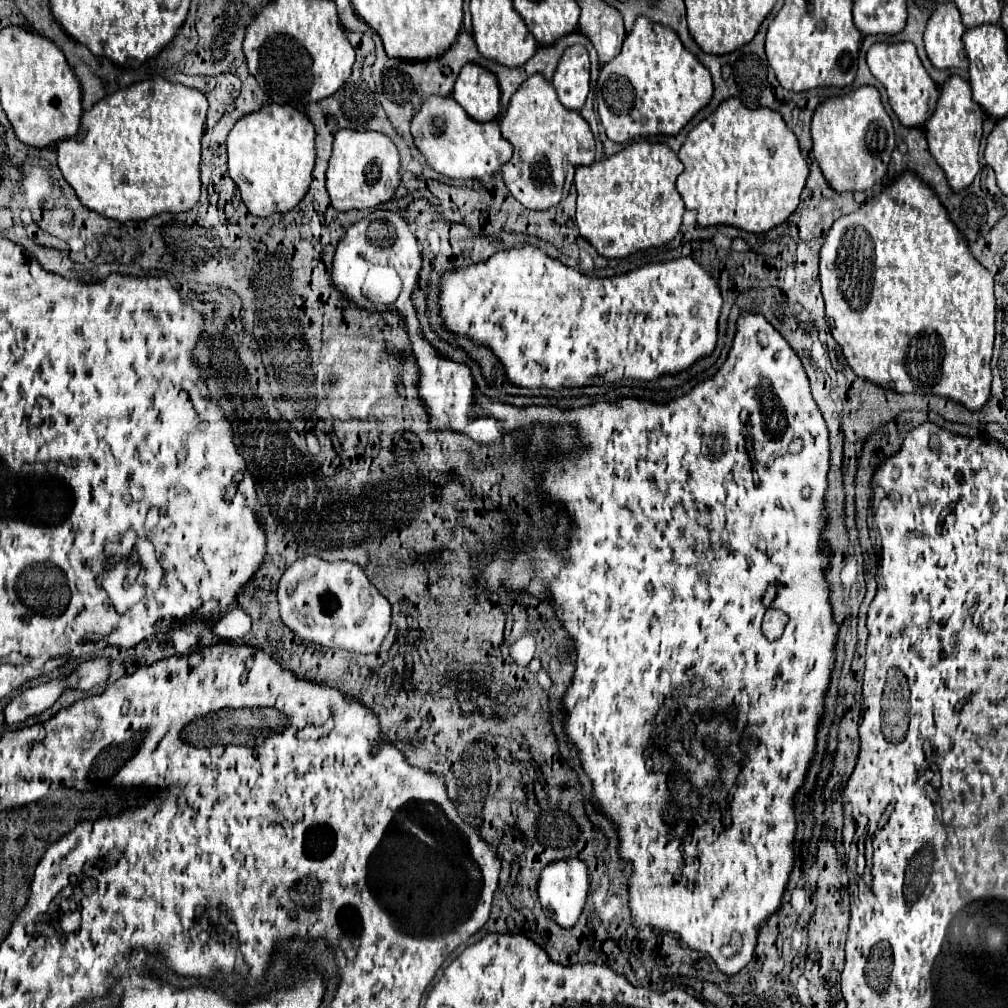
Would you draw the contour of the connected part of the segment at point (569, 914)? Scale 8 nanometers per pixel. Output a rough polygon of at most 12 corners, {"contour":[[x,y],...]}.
{"contour":[[548,863],[538,877],[542,909],[560,927],[578,921],[588,891],[586,865]]}

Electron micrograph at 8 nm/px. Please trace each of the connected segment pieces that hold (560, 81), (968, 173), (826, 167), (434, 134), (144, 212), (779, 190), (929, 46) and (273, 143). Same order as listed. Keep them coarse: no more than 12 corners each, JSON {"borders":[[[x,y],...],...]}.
{"borders":[[[582,45],[564,51],[552,85],[560,103],[580,111],[590,91]],[[952,75],[926,139],[952,191],[980,171],[984,111]],[[874,87],[820,103],[814,157],[834,191],[884,177],[894,127]],[[434,95],[412,119],[430,167],[482,179],[512,157],[498,121]],[[120,89],[56,145],[80,203],[116,221],[200,199],[204,93]],[[722,101],[676,179],[700,227],[766,233],[808,163],[774,109]],[[952,1],[932,13],[924,47],[936,69],[968,69]],[[264,105],[228,133],[252,215],[286,213],[314,169],[314,125]]]}

